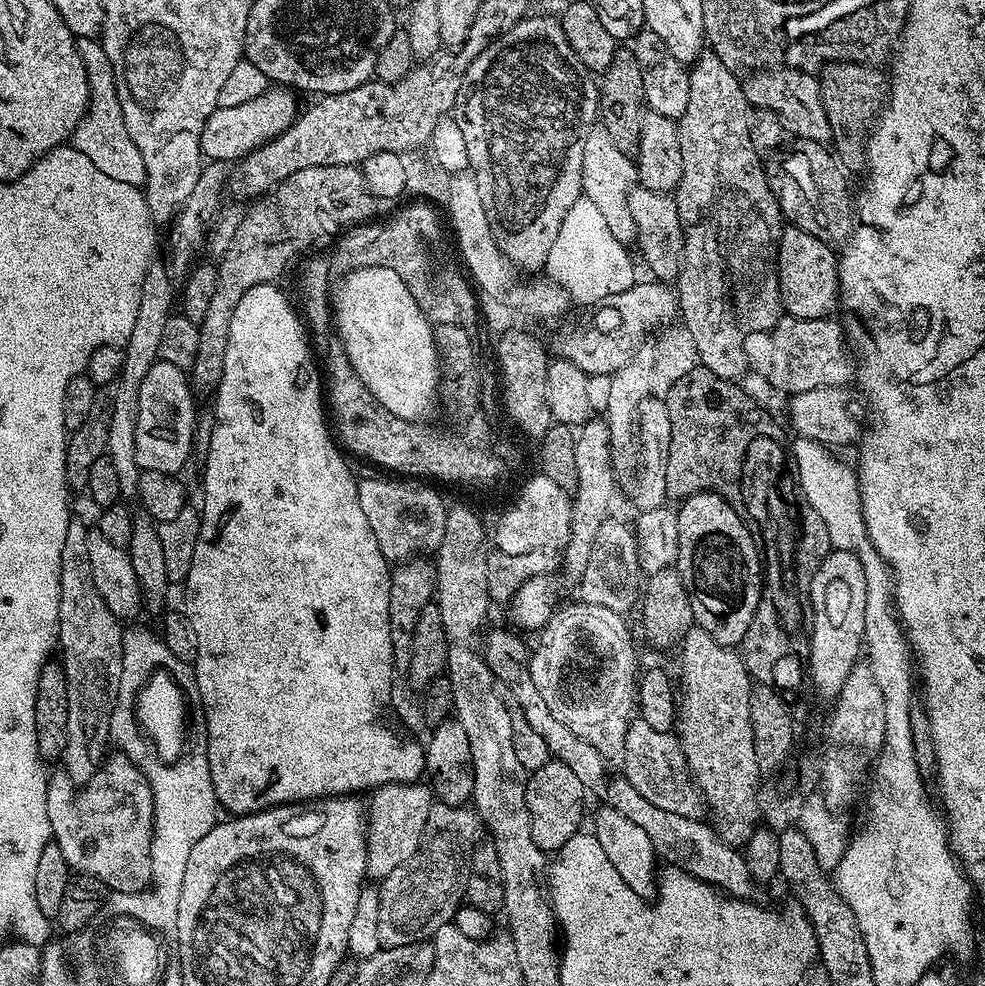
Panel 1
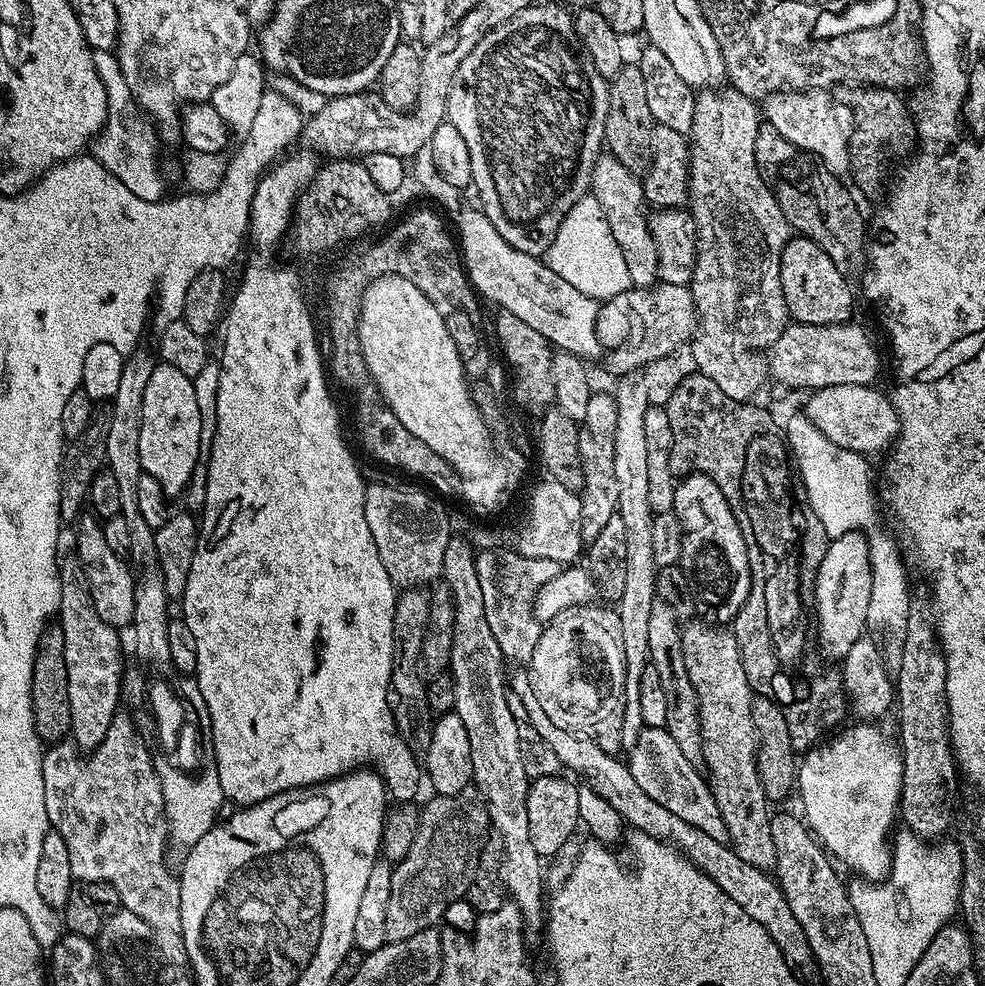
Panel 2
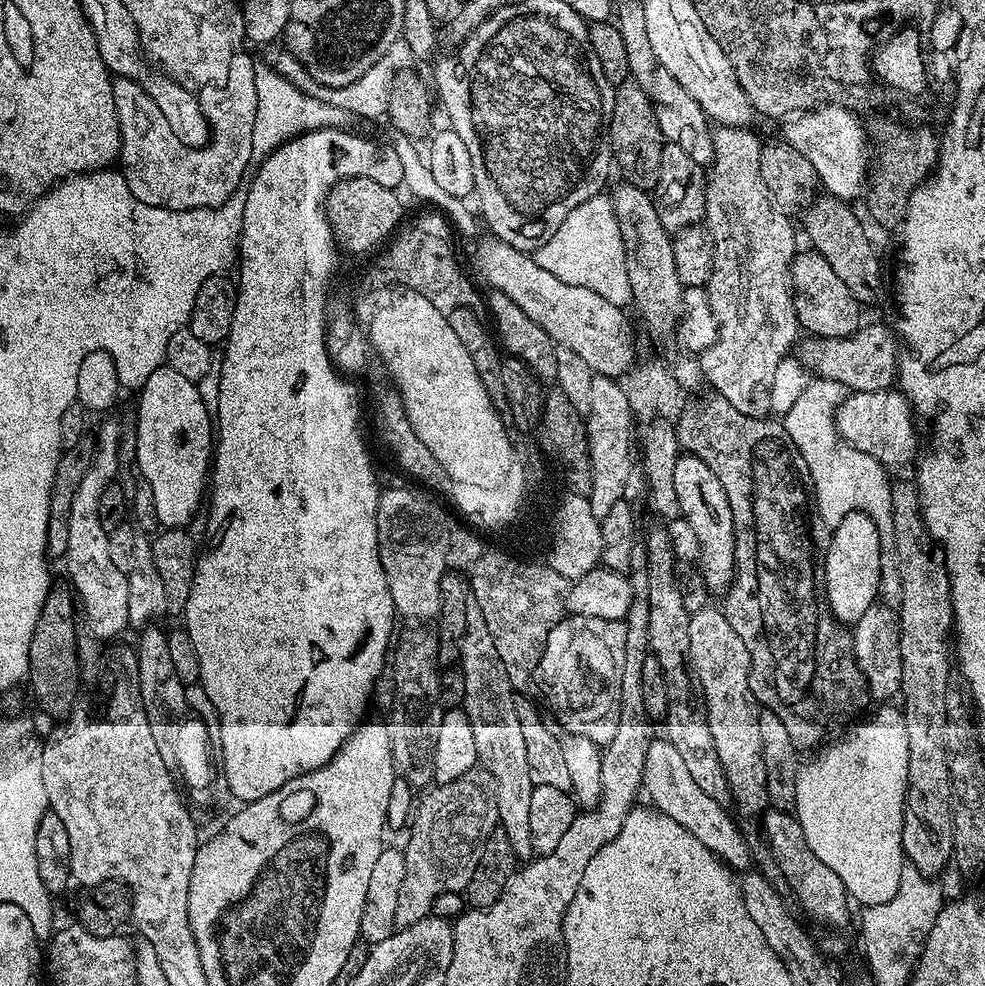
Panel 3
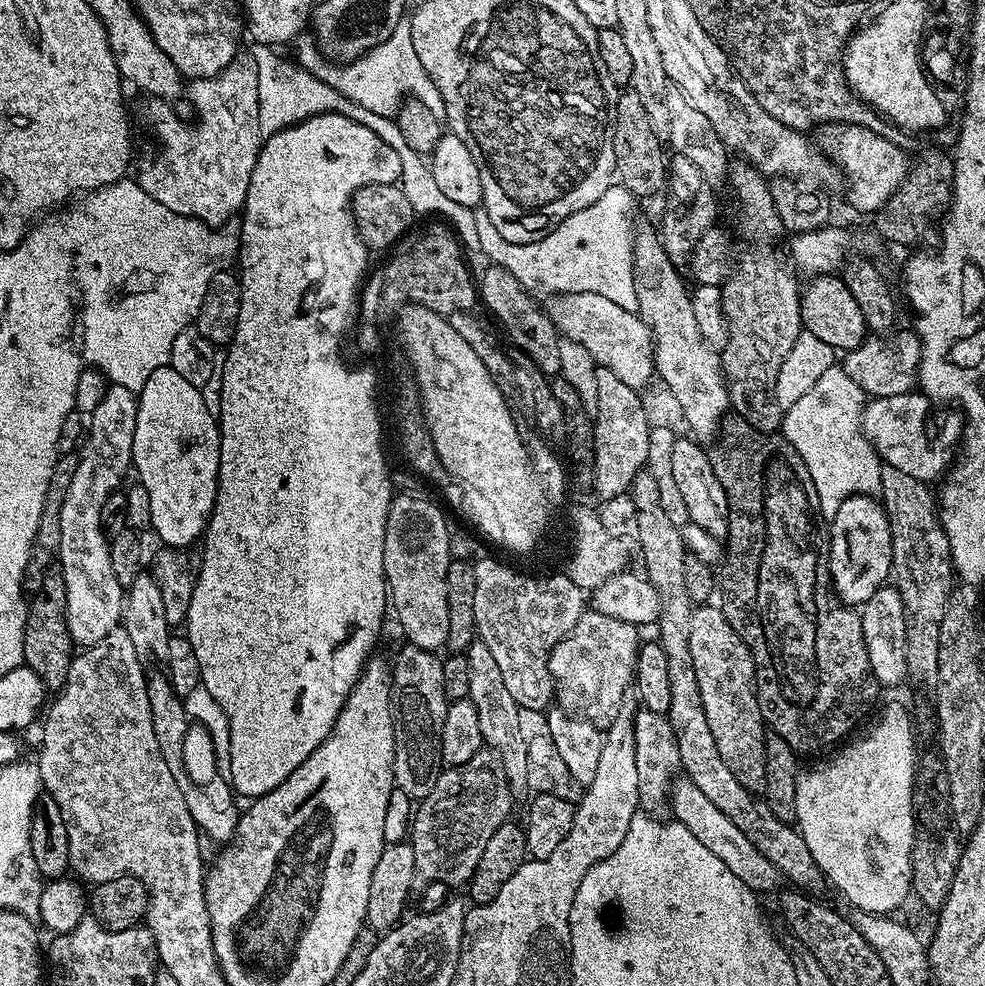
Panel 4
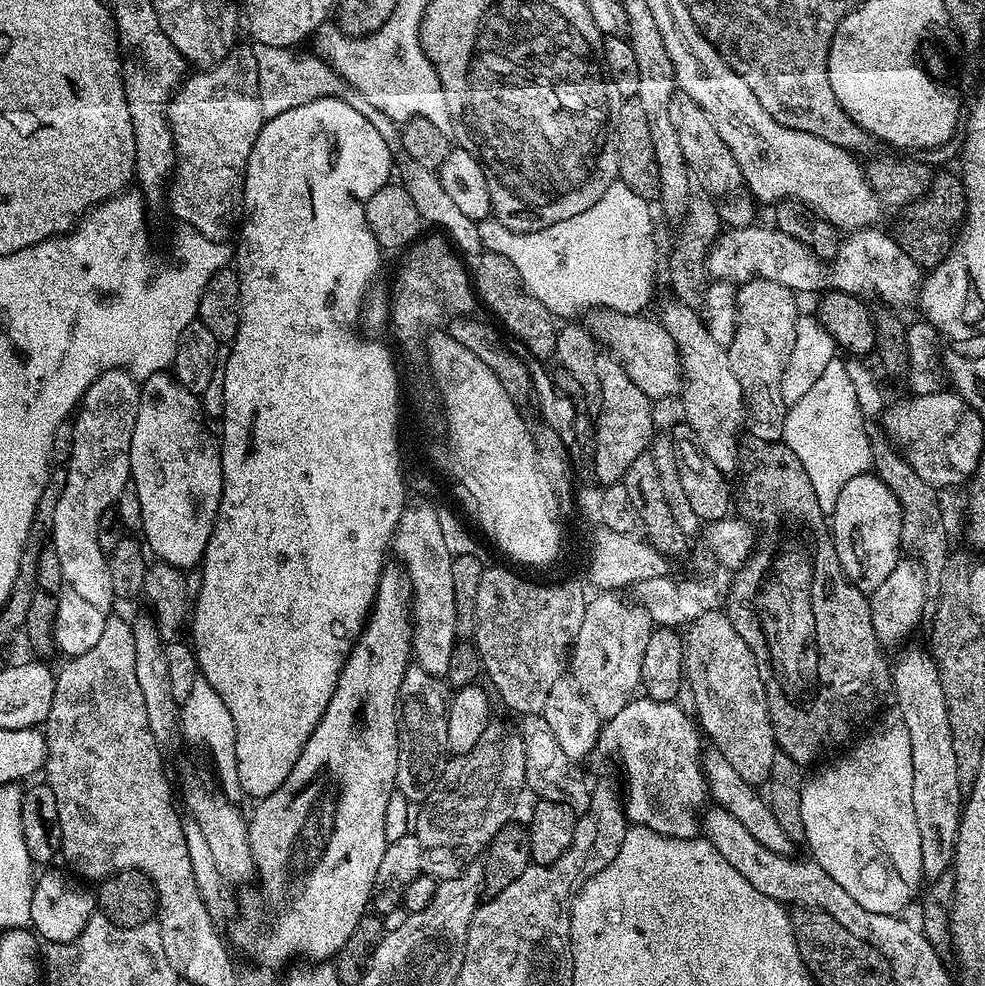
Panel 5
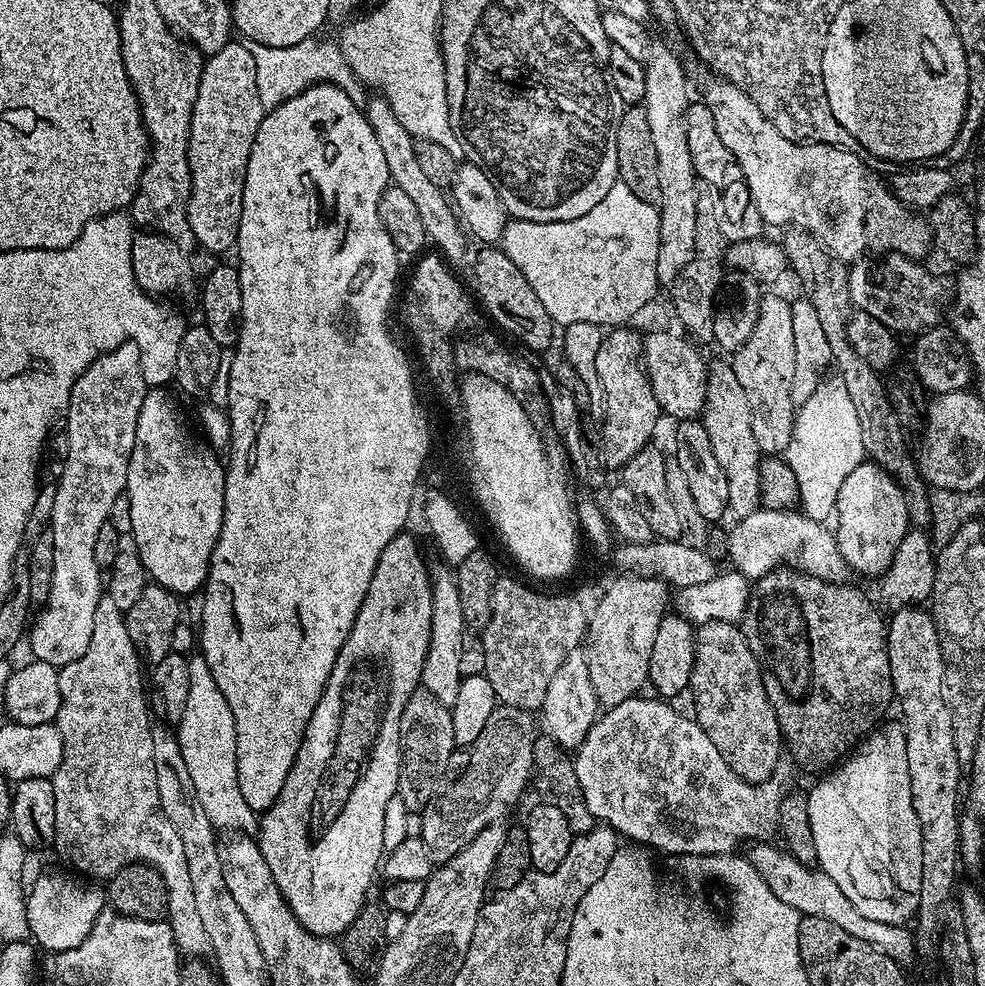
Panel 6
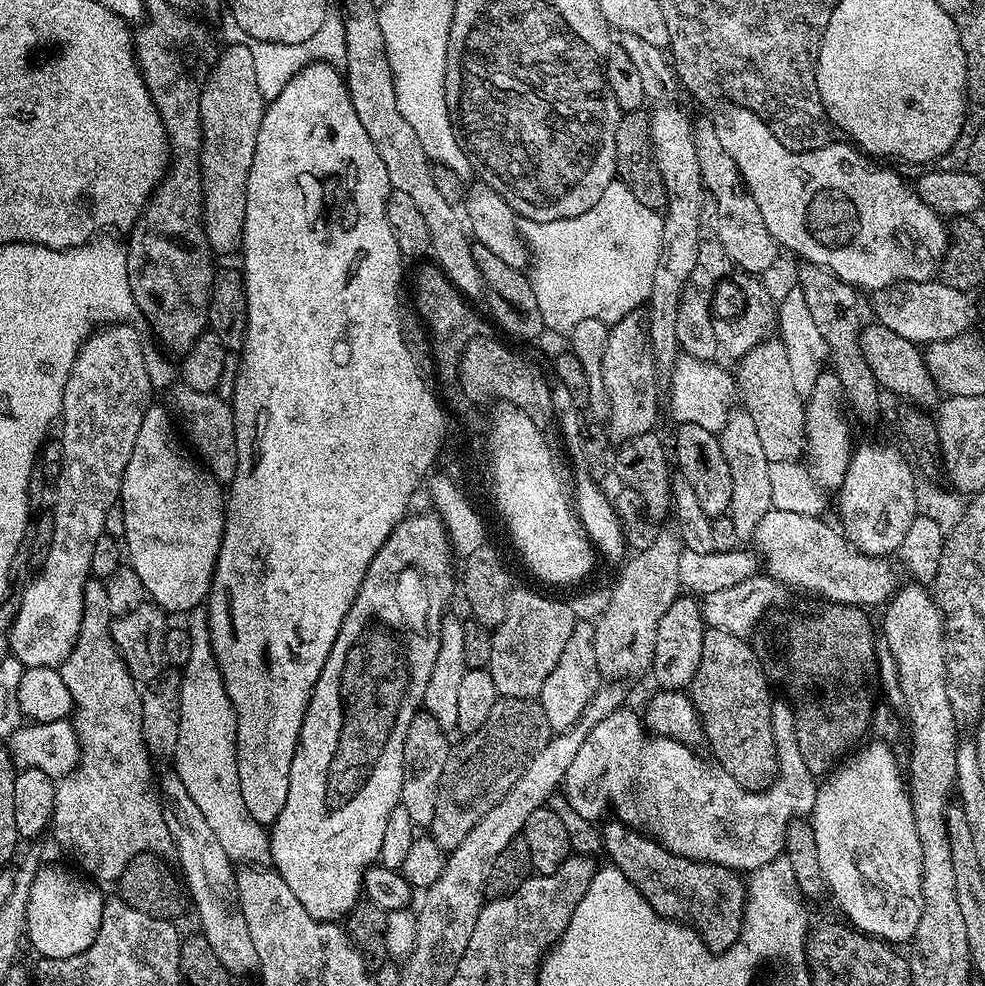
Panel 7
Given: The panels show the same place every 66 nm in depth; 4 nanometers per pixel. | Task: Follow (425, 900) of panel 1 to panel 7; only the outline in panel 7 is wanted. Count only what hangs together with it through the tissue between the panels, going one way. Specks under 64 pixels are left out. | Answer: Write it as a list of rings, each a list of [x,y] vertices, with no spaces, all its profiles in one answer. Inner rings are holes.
[[[505,696],[494,702],[494,710],[490,710],[485,724],[479,730],[467,733],[463,739],[457,748],[455,745],[449,751],[446,770],[442,770],[430,829],[430,839],[445,850],[456,848],[458,842],[478,826],[481,818],[506,798],[510,786],[518,782],[532,755],[548,743],[550,729],[539,702]]]

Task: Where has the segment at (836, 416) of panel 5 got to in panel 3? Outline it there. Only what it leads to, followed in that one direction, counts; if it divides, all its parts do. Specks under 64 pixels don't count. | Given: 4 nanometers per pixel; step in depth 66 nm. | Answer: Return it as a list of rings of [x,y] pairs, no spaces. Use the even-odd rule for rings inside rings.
[[[813,379],[802,390],[798,402],[783,413],[782,423],[786,434],[794,442],[798,454],[806,462],[808,479],[812,481],[812,494],[816,511],[830,528],[836,528],[842,518],[851,512],[864,512],[878,526],[880,535],[880,596],[885,601],[896,602],[900,598],[900,583],[894,555],[894,518],[892,517],[892,480],[887,476],[885,465],[878,463],[870,454],[862,454],[850,446],[836,429],[836,407],[843,402],[846,389],[837,380]]]

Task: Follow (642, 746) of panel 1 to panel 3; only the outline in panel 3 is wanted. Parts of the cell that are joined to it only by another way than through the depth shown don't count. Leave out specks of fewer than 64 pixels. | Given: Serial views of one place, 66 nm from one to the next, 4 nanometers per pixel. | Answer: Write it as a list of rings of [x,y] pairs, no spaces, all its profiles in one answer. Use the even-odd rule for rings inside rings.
[[[667,738],[653,739],[646,750],[644,763],[643,791],[648,791],[651,807],[664,816],[674,818],[678,826],[690,830],[706,850],[710,850],[732,870],[748,870],[753,867],[752,849],[749,841],[744,841],[740,828],[728,817],[728,808],[714,802],[710,794],[705,794],[694,782],[684,759],[674,750]]]

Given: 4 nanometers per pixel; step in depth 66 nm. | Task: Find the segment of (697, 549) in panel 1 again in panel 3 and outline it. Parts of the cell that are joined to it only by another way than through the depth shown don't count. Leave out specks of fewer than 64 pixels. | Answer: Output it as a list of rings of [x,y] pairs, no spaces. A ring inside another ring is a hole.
[[[682,454],[674,466],[674,491],[678,493],[681,517],[690,522],[690,530],[694,530],[694,535],[698,538],[698,567],[705,586],[712,592],[727,593],[738,576],[738,553],[734,518],[726,490],[722,490],[722,482],[718,482],[714,470],[710,470],[710,466],[702,462],[702,458]]]

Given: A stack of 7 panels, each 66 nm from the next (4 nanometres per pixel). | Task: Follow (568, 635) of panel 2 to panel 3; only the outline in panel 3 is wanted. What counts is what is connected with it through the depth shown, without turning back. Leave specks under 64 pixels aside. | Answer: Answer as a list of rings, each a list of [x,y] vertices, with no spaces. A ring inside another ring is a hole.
[[[569,615],[556,623],[554,630],[544,643],[542,658],[538,669],[538,684],[544,691],[544,700],[556,720],[565,729],[565,733],[574,736],[585,736],[590,742],[606,746],[610,738],[614,738],[614,730],[618,730],[618,714],[620,713],[620,687],[622,686],[622,662],[626,634],[621,621],[606,618],[590,618],[589,616]]]

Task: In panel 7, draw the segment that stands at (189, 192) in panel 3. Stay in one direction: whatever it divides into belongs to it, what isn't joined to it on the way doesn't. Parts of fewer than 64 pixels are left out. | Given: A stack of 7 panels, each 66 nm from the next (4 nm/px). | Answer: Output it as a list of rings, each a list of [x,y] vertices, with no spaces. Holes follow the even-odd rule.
[[[232,42],[227,45],[228,49],[219,53],[218,59],[212,73],[208,76],[206,86],[202,90],[200,99],[200,117],[202,118],[202,150],[200,151],[200,173],[202,174],[202,186],[204,187],[204,233],[208,239],[208,245],[212,247],[213,253],[241,251],[244,242],[244,223],[246,222],[246,182],[250,178],[250,166],[254,162],[256,143],[258,142],[258,130],[262,126],[266,101],[262,98],[262,90],[258,90],[258,78],[254,75],[254,57],[250,55],[247,43]]]

